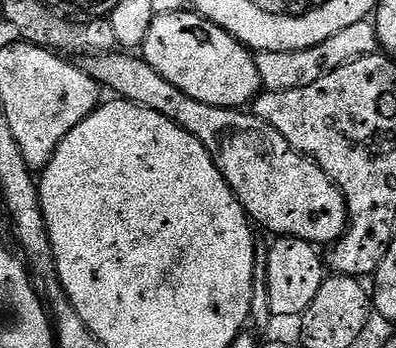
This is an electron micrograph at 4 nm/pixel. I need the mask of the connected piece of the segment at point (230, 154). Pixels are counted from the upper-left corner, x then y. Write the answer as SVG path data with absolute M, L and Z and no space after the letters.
M133 54L88 55L81 60L80 66L84 73L88 73L88 77L98 82L99 88L106 90L107 87L108 90L115 91L118 94L115 96L119 100L135 103L144 109L152 109L168 117L168 121L192 133L192 137L196 137L196 141L200 141L200 145L208 149L216 169L220 169L224 181L228 181L228 185L233 189L234 195L247 215L259 228L267 227L272 233L271 236L303 239L315 245L323 245L322 243L333 245L342 238L348 226L346 202L342 196L342 190L326 176L324 169L320 169L311 159L307 159L295 147L288 145L288 141L284 141L279 131L272 129L272 125L268 125L257 115L233 107L204 105L204 101L196 101L196 97L188 97L188 93L176 89L172 81L164 81L164 77L160 77L160 73L156 73L156 69L152 69L152 65L148 65L145 59L141 57L133 59L130 55Z

